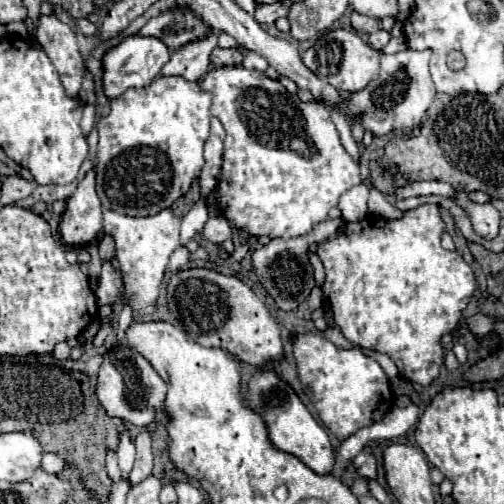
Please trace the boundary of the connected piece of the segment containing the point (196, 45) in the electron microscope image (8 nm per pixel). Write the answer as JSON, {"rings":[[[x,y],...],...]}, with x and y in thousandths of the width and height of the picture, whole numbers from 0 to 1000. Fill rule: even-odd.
{"rings":[[[417,63],[401,83],[381,83],[377,91],[361,91],[361,99],[345,99],[333,127],[321,135],[321,151],[361,151],[377,163],[393,163],[417,135],[417,103],[429,95],[429,83],[433,71]]]}

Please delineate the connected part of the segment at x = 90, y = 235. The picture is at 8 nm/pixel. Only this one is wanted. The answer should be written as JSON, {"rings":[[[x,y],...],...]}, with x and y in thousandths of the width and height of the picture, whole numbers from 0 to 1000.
{"rings":[[[187,333],[155,361],[147,385],[135,393],[119,437],[119,464],[127,484],[167,488],[194,472],[202,456],[202,401],[190,385]]]}

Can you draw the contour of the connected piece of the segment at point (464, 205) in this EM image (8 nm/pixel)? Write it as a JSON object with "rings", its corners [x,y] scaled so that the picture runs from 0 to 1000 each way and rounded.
{"rings":[[[909,377],[897,397],[929,425],[933,440],[937,440],[937,452],[944,464],[952,464],[956,472],[964,476],[976,476],[988,468],[988,456],[992,456],[992,425],[988,417],[964,401],[964,405],[948,405],[948,401],[937,401],[933,389],[917,377]]]}

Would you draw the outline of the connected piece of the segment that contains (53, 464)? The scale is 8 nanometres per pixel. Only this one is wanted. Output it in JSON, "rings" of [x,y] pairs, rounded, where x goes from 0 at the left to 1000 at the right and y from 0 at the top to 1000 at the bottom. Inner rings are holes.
{"rings":[[[91,901],[87,913],[83,913],[83,933],[99,937],[99,940],[119,940],[131,925],[135,921],[123,909],[115,909],[111,901]]]}

